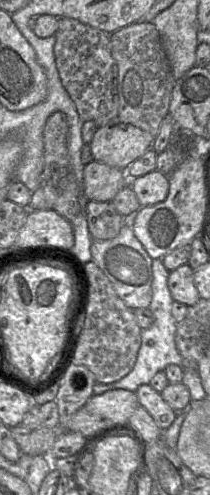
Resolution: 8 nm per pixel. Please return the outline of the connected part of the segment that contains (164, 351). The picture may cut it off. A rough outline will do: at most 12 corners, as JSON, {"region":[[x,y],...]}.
{"region":[[152,260],[153,324],[141,331],[132,370],[95,382],[93,394],[136,392],[169,364],[182,365],[168,271]]}

